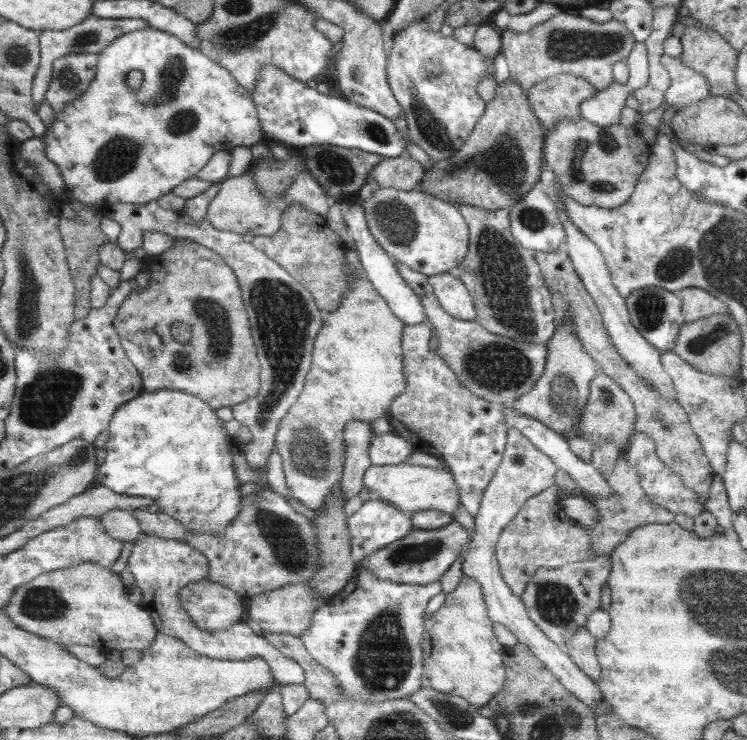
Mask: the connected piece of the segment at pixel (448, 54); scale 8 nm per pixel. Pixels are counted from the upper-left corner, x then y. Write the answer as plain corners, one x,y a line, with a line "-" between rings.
418,19
417,21
412,22
411,25
408,25
403,31
400,31
397,35
393,36
392,48
390,48
390,53
388,55
387,62
387,81
390,85
393,95
396,97
396,100
401,104
403,111
405,112
405,119
407,122
407,127
409,130
409,135
411,140
413,140
420,148
423,148
431,158
435,160
447,159
449,156
452,156
463,144
464,141
471,135
475,124
479,121
479,118
484,114
486,103
480,95
477,93
476,87
478,83
491,72
495,75
494,70
494,58
492,60
485,59
480,52
478,52
474,47
468,48
465,44
458,42
454,37
449,36
445,37
440,33
440,31
432,30
427,23
426,19

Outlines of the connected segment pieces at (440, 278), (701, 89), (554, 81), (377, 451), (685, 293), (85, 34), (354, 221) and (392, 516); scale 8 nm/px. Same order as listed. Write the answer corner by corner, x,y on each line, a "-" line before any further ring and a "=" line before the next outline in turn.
449,273
436,274
428,278
432,292
437,296
441,307
454,318
474,321
477,317
472,296
462,280
=
663,54
662,66
668,71
670,86
664,93
669,111
680,110
687,104
696,104
711,95
706,77
690,68
681,57
674,58
=
562,73
536,83
527,91
527,97
534,114
547,128
547,132
552,132
560,119
570,119
571,121
582,119
583,116
579,109
580,103
592,98
597,93
598,90
595,89
595,86
592,86
584,78
=
376,434
371,436
369,457
371,463
376,466
393,465
406,462
412,454
411,444
394,434
=
687,287
677,295
682,301
682,314
685,322
694,322
713,314
729,314
724,302
702,288
=
88,15
86,19
82,20
81,23
75,24
72,28
41,31
39,34
41,59
33,80
33,103
35,111
37,112
39,104
45,98
48,85
51,81
53,64
56,59
70,53
91,52
96,55
102,52
105,46
116,40
116,37
123,36
126,32
134,32
135,30
142,30
146,27
149,27
148,22
141,18
98,18
94,15
=
355,202
355,205
350,206
348,212
344,213
343,218
348,231
350,231
350,236
354,240
354,247
356,247
357,256
363,266
365,278
378,291
378,294
387,301
394,316
397,316
405,325
428,324
427,316
420,299
414,294
412,288
408,286
408,282
404,281
402,275
398,273
394,259
378,246
374,240
374,236
368,231
368,224
366,224
366,218
364,218
364,212
362,212
360,204
356,204
=
372,497
364,502
356,513
347,518
352,560
357,564
360,560
384,548
387,544
404,538
413,529
411,516
412,513
398,510
383,498

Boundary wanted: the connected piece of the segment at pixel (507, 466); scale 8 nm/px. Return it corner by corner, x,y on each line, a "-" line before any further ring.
510,428
507,431
507,443
503,459
490,479
489,486
483,494
478,514
474,517
475,529
471,540
463,553
463,576
473,578
480,583
485,607
492,622
503,624
514,633
520,643
525,644
544,666
564,685
568,692
584,702
595,716
617,718
614,709
604,701
599,684
578,668
570,655
562,646
552,642
527,615
526,607
521,597
514,596
511,588
506,584
499,571
499,564
495,553
497,542
502,529
516,516
524,503
532,496
555,485
557,466
554,461
532,444
520,431

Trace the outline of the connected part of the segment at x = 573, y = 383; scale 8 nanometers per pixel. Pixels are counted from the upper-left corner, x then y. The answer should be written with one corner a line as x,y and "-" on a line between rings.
564,321
557,326
548,340
548,356
542,376
534,383
532,390
519,396
510,405
511,408
539,420
557,433
572,432
574,436
579,436
577,422
588,402
590,383
599,369
595,360
588,356
576,338
570,321

